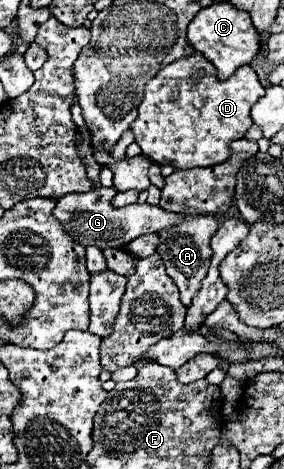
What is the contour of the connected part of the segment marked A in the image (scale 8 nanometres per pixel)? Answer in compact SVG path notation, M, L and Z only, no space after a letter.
M197 215L197 217L185 217L185 221L173 229L163 229L159 231L159 245L157 253L161 255L167 275L173 279L173 283L179 287L179 297L195 297L197 289L201 287L201 281L207 275L207 269L211 265L211 237L217 231L217 219L213 215Z

